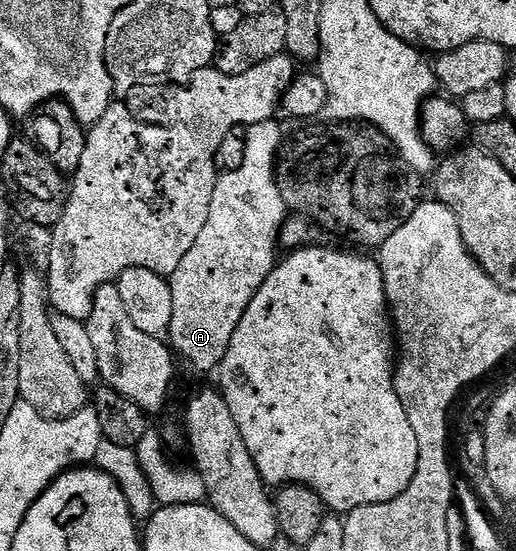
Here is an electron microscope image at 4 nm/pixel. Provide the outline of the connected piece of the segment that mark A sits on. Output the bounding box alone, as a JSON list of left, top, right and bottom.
[168,119,287,373]

